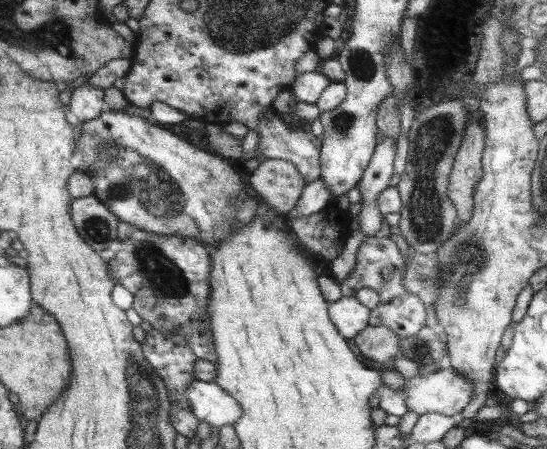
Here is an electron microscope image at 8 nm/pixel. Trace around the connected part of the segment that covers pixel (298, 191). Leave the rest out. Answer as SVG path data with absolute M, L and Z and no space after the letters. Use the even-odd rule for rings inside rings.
M261 159L256 169L247 173L247 176L247 184L250 185L251 190L263 201L264 205L279 215L286 215L294 209L305 187L305 181L294 164L286 160Z

